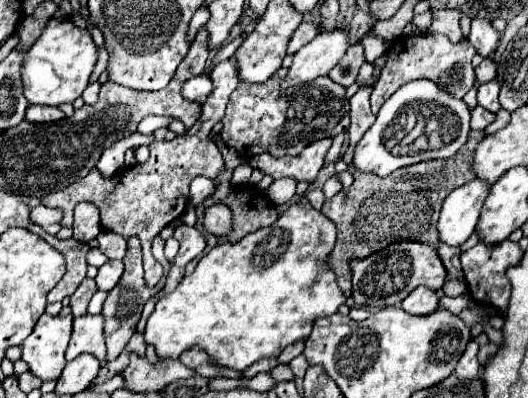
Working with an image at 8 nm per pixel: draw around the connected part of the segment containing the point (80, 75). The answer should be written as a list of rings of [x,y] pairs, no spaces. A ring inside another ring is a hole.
[[[54,17],[42,31],[42,35],[36,39],[32,49],[28,51],[26,63],[22,65],[22,83],[24,83],[24,95],[30,105],[62,105],[62,103],[74,103],[84,89],[88,87],[90,75],[98,61],[98,47],[92,41],[92,35],[88,29],[80,29],[72,19],[68,17]]]

